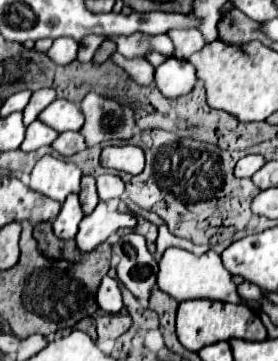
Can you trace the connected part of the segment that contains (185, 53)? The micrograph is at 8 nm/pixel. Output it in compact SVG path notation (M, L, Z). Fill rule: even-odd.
M173 29L169 31L169 37L175 47L175 57L179 59L189 59L189 55L193 55L205 45L205 39L199 29Z

